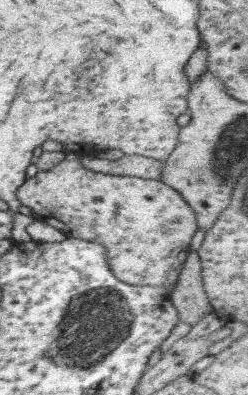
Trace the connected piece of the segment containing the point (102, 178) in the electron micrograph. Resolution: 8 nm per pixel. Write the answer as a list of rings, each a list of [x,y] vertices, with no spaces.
[[[63,152],[62,160],[50,170],[37,172],[18,189],[21,205],[32,209],[33,216],[49,226],[57,227],[69,238],[101,244],[107,252],[107,262],[121,282],[133,286],[163,286],[171,288],[178,282],[183,270],[193,235],[198,231],[196,215],[187,202],[171,186],[159,179],[134,176],[109,175],[93,172],[83,167],[79,153]]]

